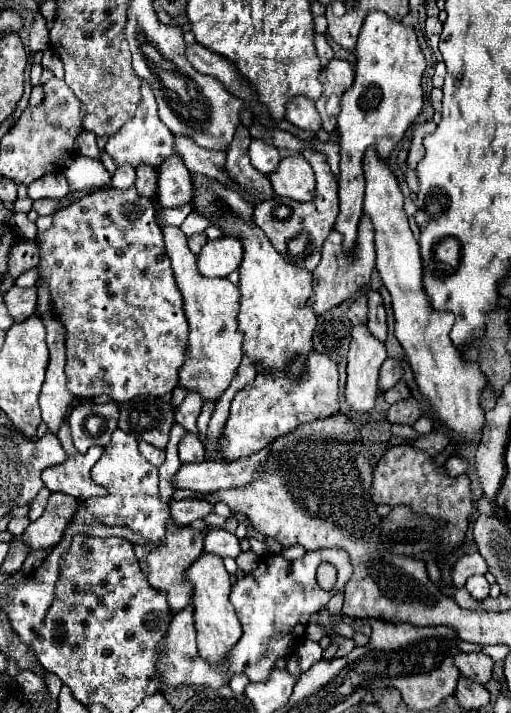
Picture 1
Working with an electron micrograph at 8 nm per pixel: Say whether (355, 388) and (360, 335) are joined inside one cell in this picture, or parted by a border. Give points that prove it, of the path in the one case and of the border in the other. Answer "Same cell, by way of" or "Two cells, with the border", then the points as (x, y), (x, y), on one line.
Same cell, by way of (361, 362)

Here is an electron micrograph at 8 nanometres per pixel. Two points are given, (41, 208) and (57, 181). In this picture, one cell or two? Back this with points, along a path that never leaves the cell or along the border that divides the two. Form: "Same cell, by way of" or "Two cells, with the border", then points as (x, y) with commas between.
Two cells, with the border (33, 201), (44, 198), (53, 198), (60, 201)

